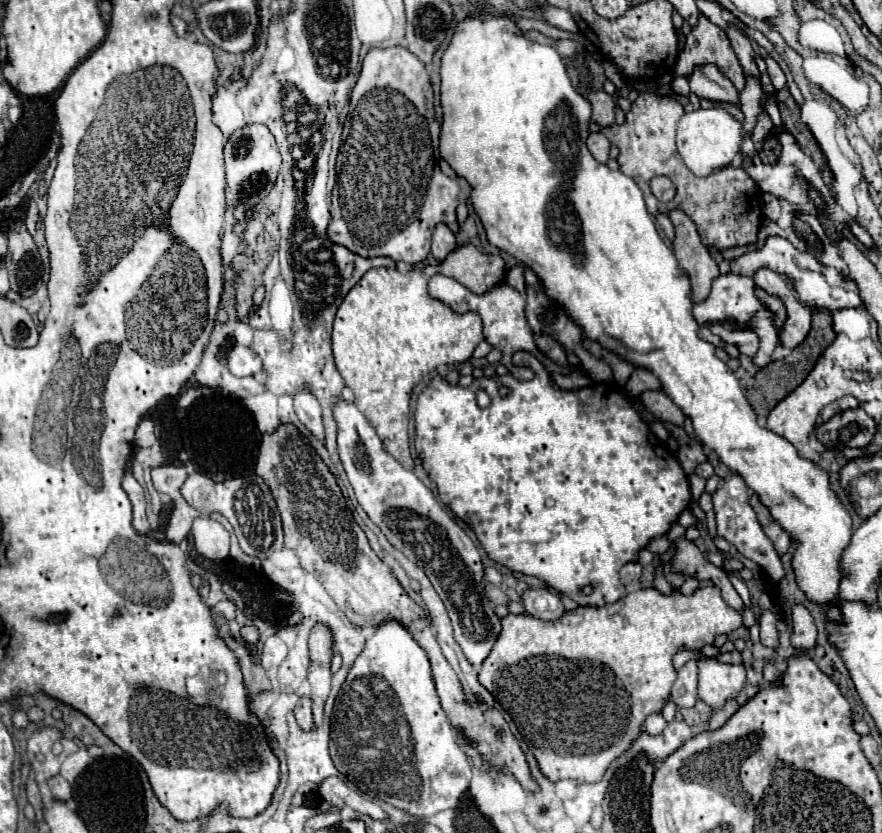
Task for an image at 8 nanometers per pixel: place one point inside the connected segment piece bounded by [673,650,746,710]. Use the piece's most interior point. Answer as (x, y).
(717, 682)

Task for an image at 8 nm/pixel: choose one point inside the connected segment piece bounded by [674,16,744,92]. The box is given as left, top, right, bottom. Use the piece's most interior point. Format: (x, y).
(707, 44)

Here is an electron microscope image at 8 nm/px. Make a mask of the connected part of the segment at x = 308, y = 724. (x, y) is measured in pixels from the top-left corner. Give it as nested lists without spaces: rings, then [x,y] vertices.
[[[302,696],[294,708],[296,720],[300,724],[302,730],[312,730],[314,728],[314,720],[312,720],[312,700],[310,696]]]

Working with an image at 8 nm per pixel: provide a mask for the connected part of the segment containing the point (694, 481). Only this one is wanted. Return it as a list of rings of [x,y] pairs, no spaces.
[[[690,474],[690,476],[688,476],[688,480],[690,480],[692,498],[694,498],[694,500],[698,500],[698,498],[700,498],[700,494],[704,492],[704,484],[706,484],[706,480],[704,480],[704,478],[700,478],[700,476],[696,476],[696,474]]]

